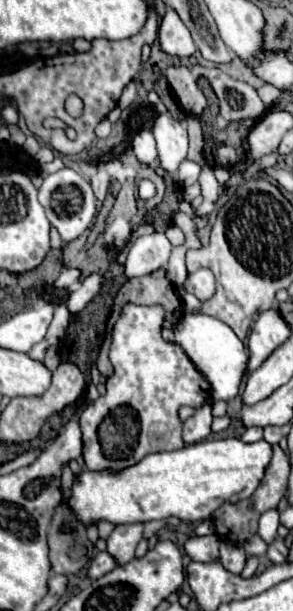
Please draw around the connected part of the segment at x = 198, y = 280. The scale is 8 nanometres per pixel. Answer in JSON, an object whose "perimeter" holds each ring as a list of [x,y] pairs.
{"perimeter":[[[198,269],[194,273],[188,275],[186,283],[184,283],[184,291],[196,295],[200,301],[206,301],[214,295],[214,277],[212,277],[212,271],[210,269]]]}

